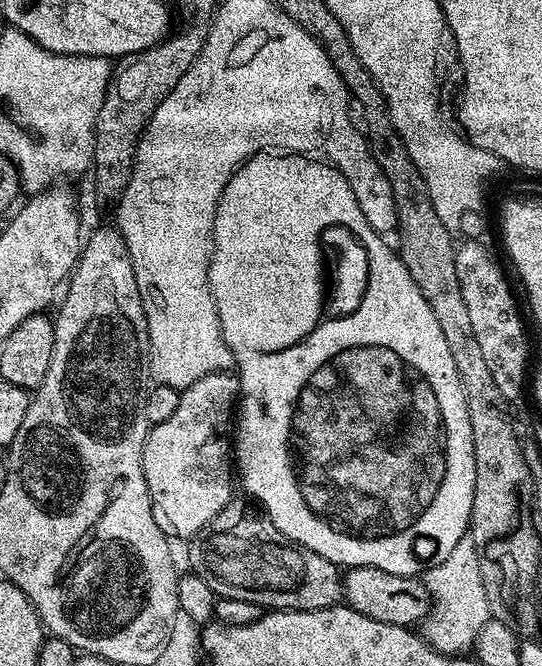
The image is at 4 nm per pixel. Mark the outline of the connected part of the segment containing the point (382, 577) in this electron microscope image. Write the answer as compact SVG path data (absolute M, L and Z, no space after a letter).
M377 568L347 569L342 576L342 596L347 607L358 610L358 614L366 614L366 618L374 622L397 624L403 628L419 625L432 607L432 598L423 579L386 574L386 570Z

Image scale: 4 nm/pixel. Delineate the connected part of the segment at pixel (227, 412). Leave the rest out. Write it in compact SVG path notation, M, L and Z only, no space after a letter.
M231 371L211 372L206 374L206 378L198 378L189 388L181 391L178 406L174 414L166 418L166 422L158 422L148 429L142 450L146 490L150 494L152 513L158 526L173 537L196 536L234 499L231 484L231 480L234 480L234 456L230 451L230 433L234 428L234 409L239 394L239 375Z

